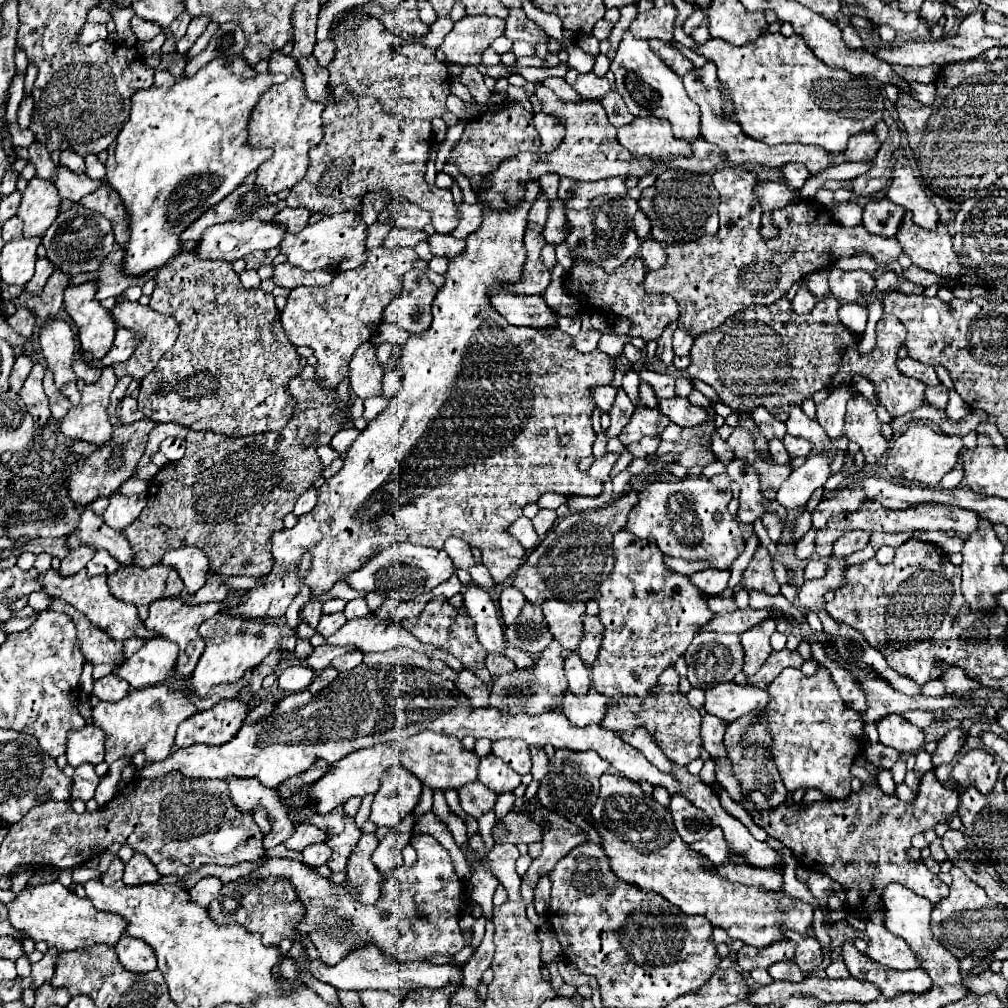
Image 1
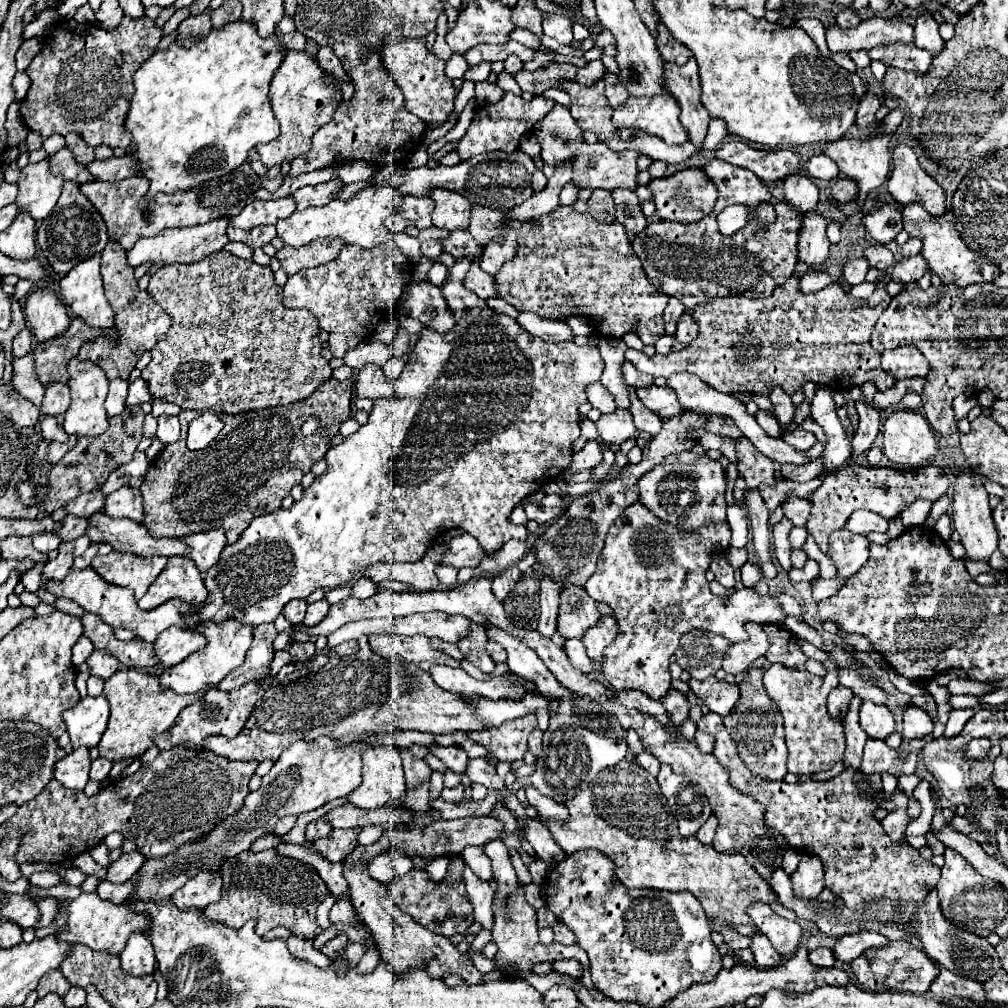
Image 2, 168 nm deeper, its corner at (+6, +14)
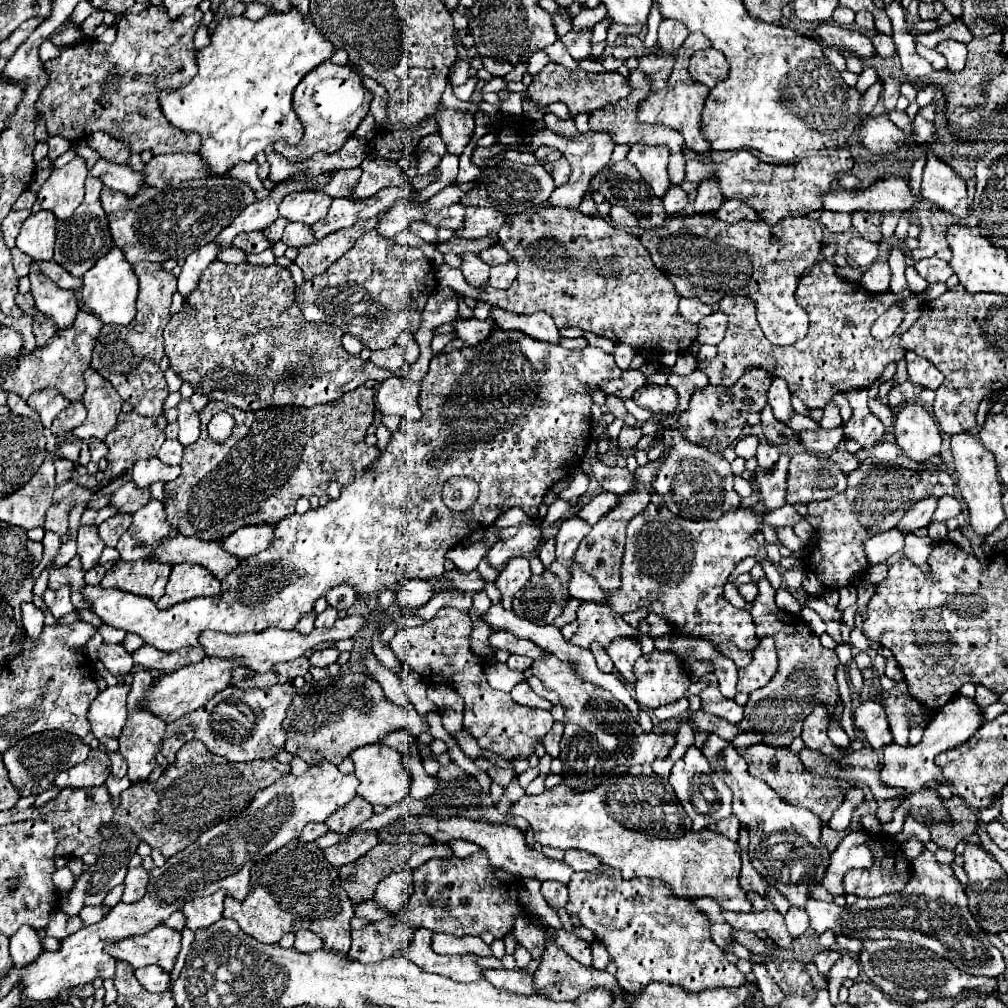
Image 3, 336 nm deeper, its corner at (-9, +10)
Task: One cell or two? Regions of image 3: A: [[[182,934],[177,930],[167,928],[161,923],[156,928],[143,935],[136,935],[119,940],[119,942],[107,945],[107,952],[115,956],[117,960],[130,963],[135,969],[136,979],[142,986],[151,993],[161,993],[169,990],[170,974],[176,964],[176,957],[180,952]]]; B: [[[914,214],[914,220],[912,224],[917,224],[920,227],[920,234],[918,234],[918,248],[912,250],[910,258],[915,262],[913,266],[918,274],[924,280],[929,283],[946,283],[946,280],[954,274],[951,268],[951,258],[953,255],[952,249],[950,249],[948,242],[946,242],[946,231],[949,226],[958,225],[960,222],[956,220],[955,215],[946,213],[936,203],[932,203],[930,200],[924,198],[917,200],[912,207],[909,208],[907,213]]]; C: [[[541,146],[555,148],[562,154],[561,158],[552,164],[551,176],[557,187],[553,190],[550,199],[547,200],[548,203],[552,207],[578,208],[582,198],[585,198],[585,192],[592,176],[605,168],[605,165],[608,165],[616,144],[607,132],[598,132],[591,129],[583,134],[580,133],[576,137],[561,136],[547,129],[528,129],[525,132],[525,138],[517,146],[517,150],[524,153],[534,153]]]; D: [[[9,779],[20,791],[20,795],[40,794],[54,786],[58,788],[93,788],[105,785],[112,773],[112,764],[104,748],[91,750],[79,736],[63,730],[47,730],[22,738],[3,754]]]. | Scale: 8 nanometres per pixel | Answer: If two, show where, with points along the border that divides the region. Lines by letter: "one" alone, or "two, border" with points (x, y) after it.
A: two, border (135, 969), (141, 968), (144, 965), (154, 964), (159, 965), (168, 973)
B: two, border (915, 262), (928, 256), (935, 256), (950, 263)
C: two, border (562, 156), (569, 163), (570, 173), (568, 179), (557, 187)
D: two, border (90, 748), (87, 755), (81, 761), (60, 771), (55, 776), (53, 779), (55, 785)

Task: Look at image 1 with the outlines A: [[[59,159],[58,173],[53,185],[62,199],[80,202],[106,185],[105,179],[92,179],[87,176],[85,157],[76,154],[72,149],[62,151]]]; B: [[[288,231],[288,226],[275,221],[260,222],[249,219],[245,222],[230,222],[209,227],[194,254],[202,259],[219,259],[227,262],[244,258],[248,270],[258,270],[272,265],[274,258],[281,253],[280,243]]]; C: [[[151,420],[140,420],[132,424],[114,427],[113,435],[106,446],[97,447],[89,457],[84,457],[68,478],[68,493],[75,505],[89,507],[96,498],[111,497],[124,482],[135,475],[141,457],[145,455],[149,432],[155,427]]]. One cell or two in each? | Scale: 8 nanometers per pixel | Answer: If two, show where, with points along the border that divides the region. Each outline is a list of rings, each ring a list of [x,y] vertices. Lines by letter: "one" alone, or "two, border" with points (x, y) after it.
A: two, border (59, 166), (67, 167), (77, 173), (85, 173)
B: two, border (279, 246), (250, 251), (243, 257)
C: one

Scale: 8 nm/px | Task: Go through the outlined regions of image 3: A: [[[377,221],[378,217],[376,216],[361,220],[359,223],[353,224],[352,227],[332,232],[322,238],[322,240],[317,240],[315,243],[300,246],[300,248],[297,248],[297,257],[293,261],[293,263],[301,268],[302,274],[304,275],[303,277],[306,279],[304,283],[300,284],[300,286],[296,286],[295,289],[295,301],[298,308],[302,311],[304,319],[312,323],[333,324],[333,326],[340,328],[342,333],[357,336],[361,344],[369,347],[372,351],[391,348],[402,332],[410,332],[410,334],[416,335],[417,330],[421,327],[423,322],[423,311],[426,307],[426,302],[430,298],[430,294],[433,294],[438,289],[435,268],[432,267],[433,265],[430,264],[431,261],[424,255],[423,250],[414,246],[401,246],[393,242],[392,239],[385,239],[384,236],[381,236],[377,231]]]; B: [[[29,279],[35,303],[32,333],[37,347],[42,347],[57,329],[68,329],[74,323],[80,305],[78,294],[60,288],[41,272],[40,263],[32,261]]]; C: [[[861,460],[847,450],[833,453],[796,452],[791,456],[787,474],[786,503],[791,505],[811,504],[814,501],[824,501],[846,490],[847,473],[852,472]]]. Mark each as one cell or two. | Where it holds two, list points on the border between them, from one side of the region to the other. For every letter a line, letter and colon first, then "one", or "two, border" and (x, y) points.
A: two, border (376, 227), (367, 229), (324, 271), (306, 280)
B: two, border (35, 310), (42, 311), (57, 328)
C: two, border (831, 453), (830, 458), (847, 472)

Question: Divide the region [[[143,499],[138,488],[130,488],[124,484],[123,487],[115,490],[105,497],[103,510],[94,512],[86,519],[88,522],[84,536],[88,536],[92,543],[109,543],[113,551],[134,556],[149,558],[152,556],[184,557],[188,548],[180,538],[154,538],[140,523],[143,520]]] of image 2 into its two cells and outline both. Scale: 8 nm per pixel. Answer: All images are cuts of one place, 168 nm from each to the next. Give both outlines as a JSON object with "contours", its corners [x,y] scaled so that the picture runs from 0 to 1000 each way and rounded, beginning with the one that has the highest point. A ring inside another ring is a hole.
{"contours":[[[[123,480],[104,493],[102,507],[112,514],[127,514],[139,519],[142,516],[142,495],[137,484],[129,484]]],[[[99,506],[93,508],[91,512],[85,515],[87,518],[83,532],[87,532],[91,539],[108,539],[112,547],[133,552],[141,552],[148,554],[151,552],[183,553],[187,549],[187,544],[183,537],[179,534],[153,534],[148,530],[148,527],[141,522],[140,519],[127,516],[127,514],[112,514],[104,510],[104,507]]]]}

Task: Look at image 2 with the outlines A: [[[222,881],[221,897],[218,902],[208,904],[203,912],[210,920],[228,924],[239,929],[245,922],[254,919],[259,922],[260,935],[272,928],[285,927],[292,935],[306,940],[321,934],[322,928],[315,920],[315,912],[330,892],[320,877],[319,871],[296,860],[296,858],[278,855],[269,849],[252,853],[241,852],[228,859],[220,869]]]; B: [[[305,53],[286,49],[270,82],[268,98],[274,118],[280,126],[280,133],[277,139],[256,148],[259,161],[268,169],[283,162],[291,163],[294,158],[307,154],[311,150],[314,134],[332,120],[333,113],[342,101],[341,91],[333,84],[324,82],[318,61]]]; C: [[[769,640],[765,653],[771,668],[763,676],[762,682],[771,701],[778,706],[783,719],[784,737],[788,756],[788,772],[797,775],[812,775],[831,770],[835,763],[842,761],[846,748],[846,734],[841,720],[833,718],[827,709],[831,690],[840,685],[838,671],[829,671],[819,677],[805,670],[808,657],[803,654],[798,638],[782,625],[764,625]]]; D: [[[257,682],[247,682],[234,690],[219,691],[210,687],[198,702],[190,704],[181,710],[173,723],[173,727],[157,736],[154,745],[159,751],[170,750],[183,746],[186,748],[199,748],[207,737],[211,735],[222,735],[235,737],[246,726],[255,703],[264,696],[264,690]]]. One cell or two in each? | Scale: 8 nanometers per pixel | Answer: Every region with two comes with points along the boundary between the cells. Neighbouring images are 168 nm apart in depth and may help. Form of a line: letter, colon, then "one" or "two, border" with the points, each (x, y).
A: one
B: one
C: two, border (771, 664), (777, 662), (787, 667), (804, 670)
D: one

